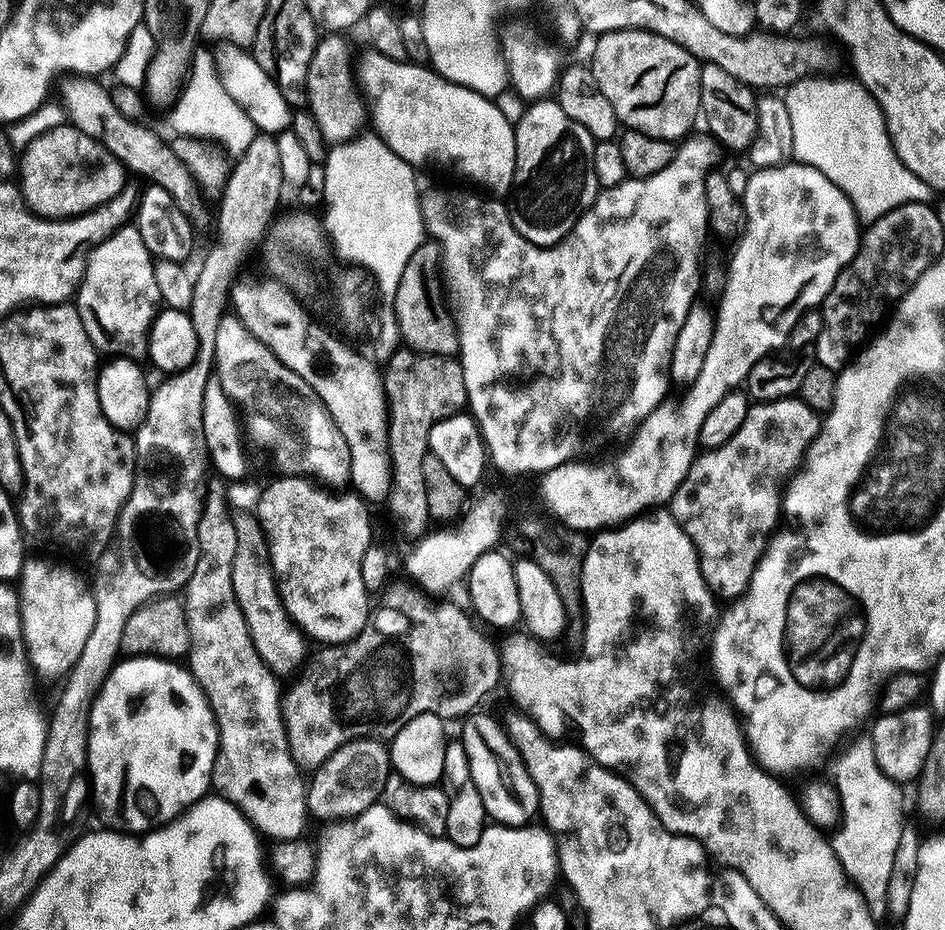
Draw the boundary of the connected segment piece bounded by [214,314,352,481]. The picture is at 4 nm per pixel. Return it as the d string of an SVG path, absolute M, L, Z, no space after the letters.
M236 315L221 316L216 327L214 354L216 355L215 379L222 386L222 390L226 390L226 394L231 397L242 415L247 435L249 432L260 443L276 448L276 464L281 468L279 471L283 475L307 476L319 478L321 481L347 481L351 477L350 446L346 446L346 438L342 438L342 430L338 430L334 418L328 413L318 394L314 394L314 390L301 376L294 374L294 370L287 368L265 344L249 332Z

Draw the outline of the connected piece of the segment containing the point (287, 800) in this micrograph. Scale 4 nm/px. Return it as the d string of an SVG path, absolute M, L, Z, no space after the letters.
M220 478L216 480L207 481L206 491L203 493L203 504L201 506L201 514L198 518L197 538L198 538L198 562L194 568L193 574L190 575L190 580L187 585L182 589L182 599L184 602L184 609L186 610L186 620L190 626L190 634L192 635L192 641L190 642L190 650L186 657L186 667L189 672L192 673L192 677L198 682L198 686L204 691L204 696L208 699L208 704L212 708L212 713L216 719L216 728L220 732L220 748L216 751L216 761L214 762L214 770L212 771L212 788L214 789L215 795L224 797L225 800L236 807L252 824L253 828L256 829L257 833L261 837L267 838L269 841L275 842L278 840L299 840L305 835L304 827L310 823L310 815L307 808L307 794L306 780L302 778L301 769L296 767L294 758L290 754L288 749L288 730L284 726L284 714L282 711L282 691L276 685L278 680L277 673L272 672L264 664L264 659L258 654L258 650L254 646L254 642L250 638L248 633L248 627L246 626L246 618L242 614L242 610L238 606L236 601L236 595L234 594L234 582L232 581L232 575L234 574L234 549L238 547L238 537L234 534L234 522L232 517L234 515L233 509L228 509L228 492L225 481Z

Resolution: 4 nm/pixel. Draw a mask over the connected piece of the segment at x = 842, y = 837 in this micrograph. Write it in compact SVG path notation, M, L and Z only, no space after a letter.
M871 739L856 740L832 764L832 776L840 795L840 820L830 843L849 881L864 897L869 909L883 909L888 903L888 883L894 870L898 838L906 823L901 785L876 765Z

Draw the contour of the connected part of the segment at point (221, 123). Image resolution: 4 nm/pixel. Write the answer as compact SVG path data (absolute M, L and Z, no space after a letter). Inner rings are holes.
M197 47L193 52L189 71L180 93L175 97L175 104L170 112L170 126L179 136L207 139L218 143L223 151L232 158L239 158L256 135L252 120L243 109L225 92L216 74L214 59L209 49Z

